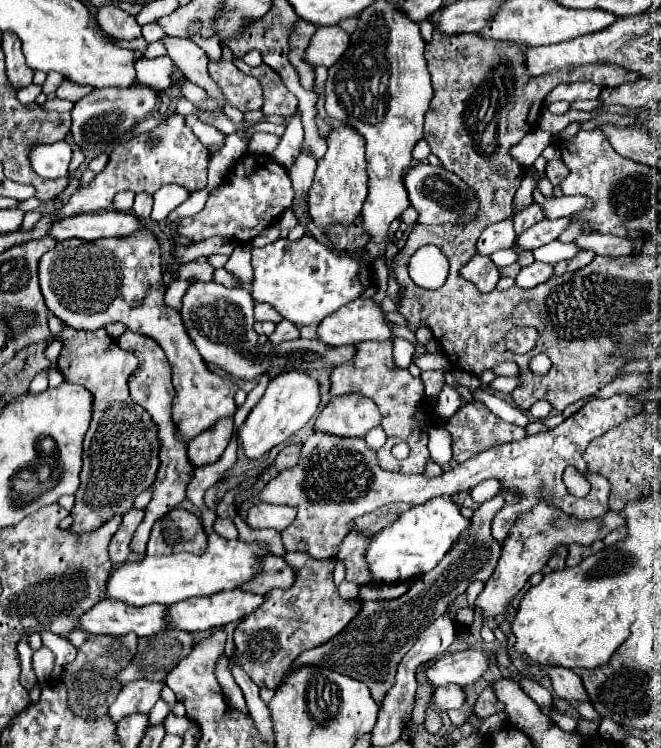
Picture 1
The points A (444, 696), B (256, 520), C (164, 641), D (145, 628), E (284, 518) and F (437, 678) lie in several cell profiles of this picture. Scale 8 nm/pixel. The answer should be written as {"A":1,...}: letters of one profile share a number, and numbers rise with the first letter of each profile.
{"A":1,"B":2,"C":3,"D":4,"E":2,"F":5}

